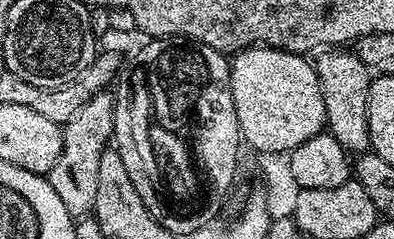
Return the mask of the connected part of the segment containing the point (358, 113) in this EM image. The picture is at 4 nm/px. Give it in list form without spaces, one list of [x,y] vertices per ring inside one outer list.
[[[324,50],[315,57],[314,67],[322,86],[322,102],[326,102],[327,131],[338,138],[338,142],[349,154],[369,151],[368,91],[373,77],[367,66],[356,57],[355,51]]]

